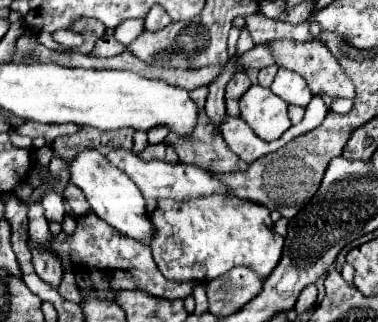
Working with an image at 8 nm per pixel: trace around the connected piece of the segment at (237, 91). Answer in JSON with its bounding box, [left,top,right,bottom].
[226,74,250,116]

